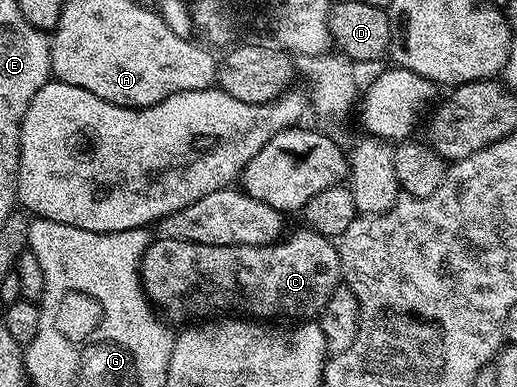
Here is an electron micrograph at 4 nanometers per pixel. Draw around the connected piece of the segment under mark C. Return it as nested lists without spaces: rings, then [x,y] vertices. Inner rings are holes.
[[[303,229],[285,233],[279,242],[269,246],[207,246],[157,237],[140,258],[140,284],[153,307],[173,323],[192,324],[229,312],[252,320],[315,319],[322,308],[326,308],[326,300],[330,300],[336,287],[341,285],[340,252],[333,239],[322,236],[317,230]]]

